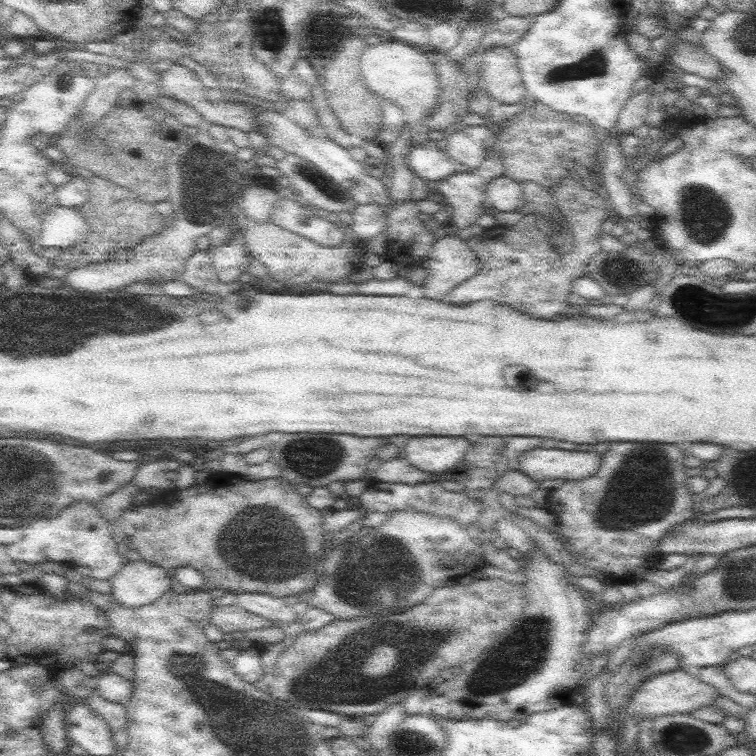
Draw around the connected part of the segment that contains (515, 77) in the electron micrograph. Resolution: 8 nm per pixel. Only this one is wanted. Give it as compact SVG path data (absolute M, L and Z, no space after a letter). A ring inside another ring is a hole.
M493 46L481 60L482 87L495 104L517 105L528 98L515 50Z

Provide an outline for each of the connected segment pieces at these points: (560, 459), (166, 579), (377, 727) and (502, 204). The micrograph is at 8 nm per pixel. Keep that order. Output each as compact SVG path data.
M534 448L520 456L519 470L541 483L552 479L580 481L594 476L602 468L602 458L597 452L560 450L560 448Z
M144 559L127 561L124 567L109 581L112 585L110 593L120 605L141 607L156 602L163 594L171 591L171 580L168 572Z
M402 702L391 704L377 714L376 720L370 726L370 734L365 735L362 744L371 752L388 750L389 742L392 740L392 734L400 728L402 719L408 715Z
M504 175L493 178L487 186L486 201L496 212L520 211L525 203L523 183Z

